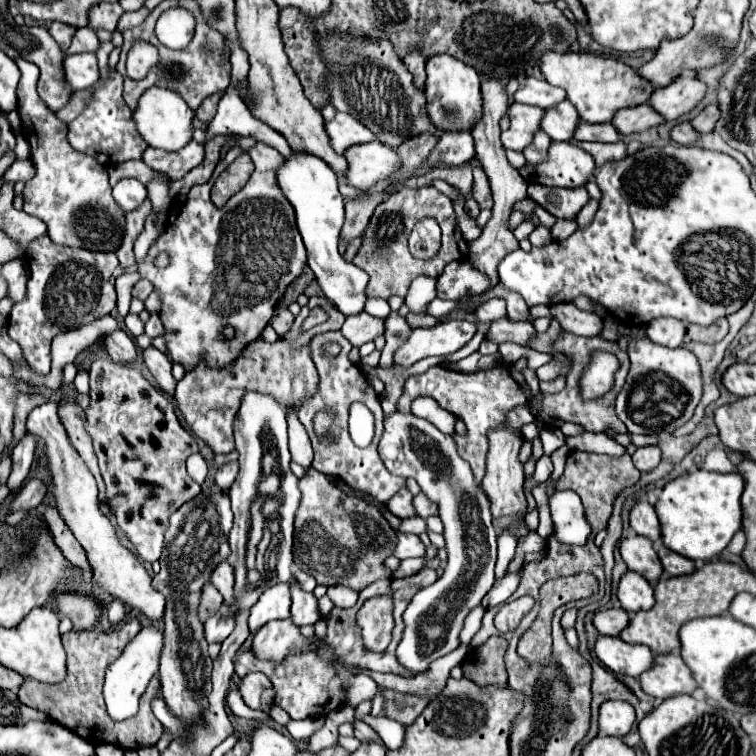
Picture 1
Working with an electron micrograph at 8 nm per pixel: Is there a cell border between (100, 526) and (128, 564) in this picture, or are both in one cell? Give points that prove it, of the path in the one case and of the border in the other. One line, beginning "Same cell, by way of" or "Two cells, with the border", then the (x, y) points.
Same cell, by way of (105, 550)

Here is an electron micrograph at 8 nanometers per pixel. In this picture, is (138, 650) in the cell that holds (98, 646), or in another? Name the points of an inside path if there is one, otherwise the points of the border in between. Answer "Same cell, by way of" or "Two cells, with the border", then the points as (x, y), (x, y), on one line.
Two cells, with the border (144, 623), (140, 633), (126, 646), (120, 658), (106, 670), (103, 687), (105, 702)

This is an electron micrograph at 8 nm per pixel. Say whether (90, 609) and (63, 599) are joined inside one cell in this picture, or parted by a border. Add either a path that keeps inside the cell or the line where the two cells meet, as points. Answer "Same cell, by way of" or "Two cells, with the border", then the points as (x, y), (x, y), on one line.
Same cell, by way of (77, 605)

